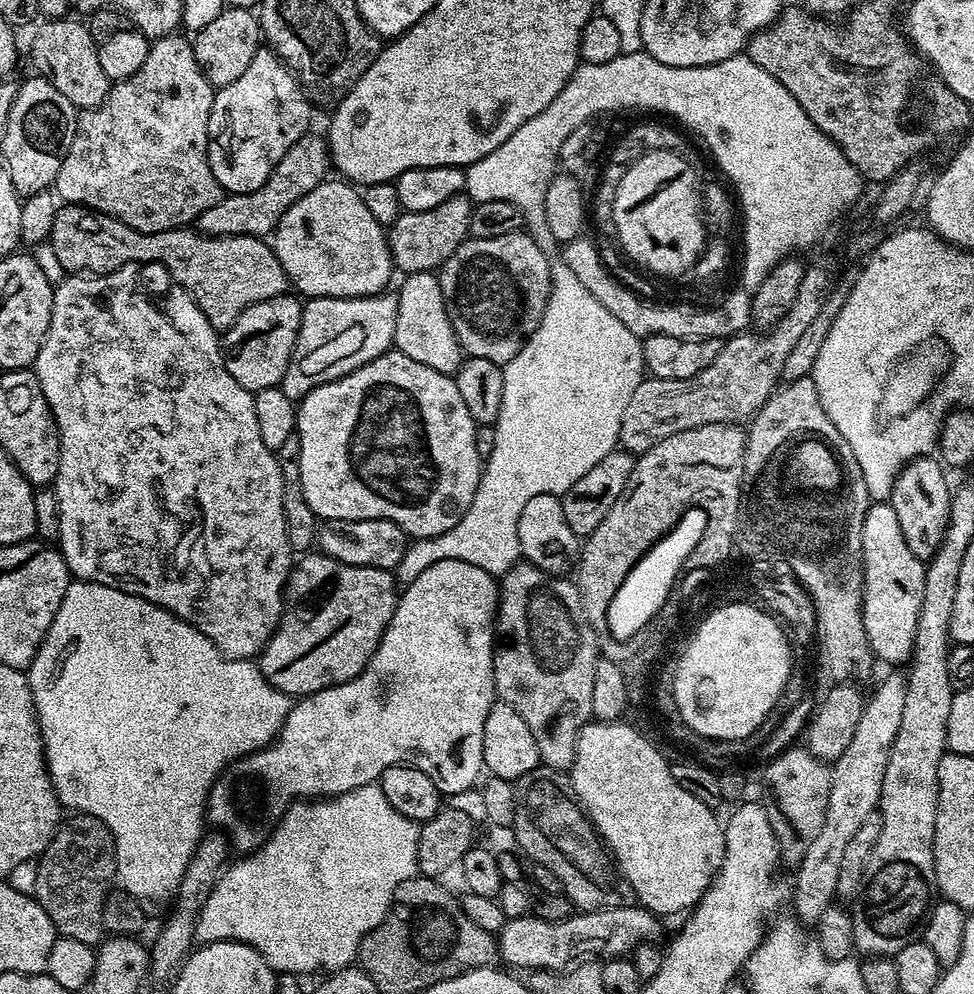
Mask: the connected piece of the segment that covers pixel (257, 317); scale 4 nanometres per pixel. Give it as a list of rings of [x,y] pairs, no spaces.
[[[292,294],[266,298],[247,308],[222,336],[224,365],[230,378],[253,394],[279,386],[294,354],[303,313],[301,301]]]

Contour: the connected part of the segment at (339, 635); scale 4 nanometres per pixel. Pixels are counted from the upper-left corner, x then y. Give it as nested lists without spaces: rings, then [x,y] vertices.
[[[323,554],[312,555],[301,555],[293,567],[284,589],[284,615],[275,634],[268,639],[264,651],[258,656],[261,674],[274,688],[291,698],[313,696],[316,692],[358,678],[376,653],[398,599],[398,584],[389,569],[350,566]]]

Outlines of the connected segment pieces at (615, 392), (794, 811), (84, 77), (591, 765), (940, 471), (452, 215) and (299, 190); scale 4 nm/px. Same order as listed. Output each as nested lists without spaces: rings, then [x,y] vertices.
[[[563,262],[552,264],[550,270],[550,298],[546,302],[542,322],[534,330],[534,334],[530,334],[530,338],[524,343],[522,350],[518,350],[518,354],[513,360],[509,364],[503,365],[503,369],[502,410],[498,414],[494,425],[496,429],[494,454],[487,456],[486,463],[483,465],[480,473],[480,485],[474,494],[474,502],[470,502],[466,514],[454,527],[446,530],[446,534],[431,536],[428,540],[416,538],[409,543],[402,562],[398,562],[398,566],[394,569],[395,579],[401,585],[407,586],[410,582],[414,582],[414,578],[418,578],[418,574],[422,574],[422,570],[426,570],[426,566],[434,566],[434,562],[439,560],[470,562],[470,566],[478,566],[484,573],[493,578],[503,577],[504,573],[510,571],[522,556],[520,519],[522,518],[522,509],[526,507],[526,502],[530,502],[530,498],[534,498],[537,494],[550,494],[551,496],[565,494],[570,490],[572,484],[578,482],[591,467],[597,466],[602,458],[617,447],[620,438],[620,423],[622,422],[622,414],[626,410],[626,402],[630,402],[630,394],[634,394],[634,390],[638,390],[640,381],[645,379],[646,376],[644,345],[641,337],[635,336],[630,330],[626,330],[626,326],[622,326],[622,322],[618,322],[618,318],[614,318],[614,314],[610,314],[610,310],[606,310],[606,306],[602,306],[602,302],[598,302],[598,298],[594,298],[594,294],[590,294],[590,290],[586,290],[586,286],[582,286],[582,282],[578,282],[574,270],[570,270],[570,266],[566,266]]]
[[[789,746],[780,753],[776,764],[769,769],[768,781],[773,786],[773,795],[776,796],[773,807],[778,814],[785,816],[786,822],[790,825],[780,833],[781,843],[784,844],[780,850],[781,861],[785,865],[788,863],[792,864],[791,866],[799,866],[806,854],[806,850],[810,850],[810,842],[814,842],[814,838],[818,838],[818,834],[826,822],[828,803],[830,802],[830,786],[832,785],[832,769],[825,761],[818,759],[817,756],[812,754],[805,756],[804,746]]]
[[[73,18],[48,20],[32,40],[32,64],[37,73],[49,80],[78,110],[96,108],[108,96],[110,81],[98,63],[98,42],[90,34],[87,23]]]
[[[589,722],[580,732],[576,747],[576,760],[570,769],[571,776],[570,788],[575,799],[584,809],[588,819],[592,821],[593,828],[599,832],[601,840],[610,849],[621,877],[635,890],[637,901],[649,912],[655,912],[661,918],[667,918],[671,912],[680,912],[683,908],[685,910],[695,908],[700,899],[704,897],[708,887],[712,885],[712,881],[716,879],[717,872],[724,866],[724,829],[721,821],[716,821],[717,813],[713,809],[698,802],[698,798],[694,798],[694,794],[686,794],[686,790],[682,790],[682,786],[678,786],[678,782],[674,782],[672,768],[656,744],[643,731],[637,730],[628,722]]]
[[[931,455],[920,456],[904,465],[904,469],[896,475],[892,487],[890,503],[894,514],[898,514],[898,526],[902,526],[902,538],[906,538],[906,546],[914,550],[918,559],[925,562],[932,559],[936,548],[944,537],[944,527],[948,524],[950,510],[950,487],[944,481],[946,468],[939,459]]]
[[[467,195],[446,198],[442,206],[434,210],[417,212],[401,211],[399,218],[387,229],[388,248],[392,252],[392,262],[401,273],[431,272],[435,273],[458,250],[458,246],[469,239],[468,227],[474,204]]]
[[[305,134],[282,154],[282,158],[274,166],[270,178],[258,190],[247,192],[241,196],[235,194],[225,195],[210,210],[201,214],[198,228],[205,236],[259,236],[267,237],[275,229],[276,223],[310,190],[323,184],[330,172],[330,157],[328,154],[328,141],[323,135],[312,136]]]

